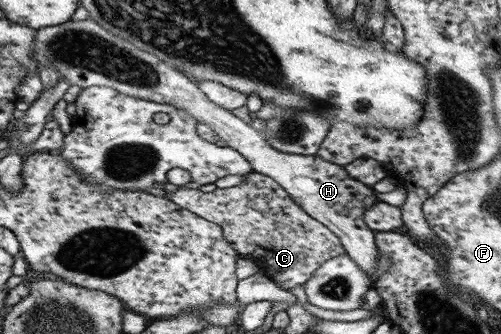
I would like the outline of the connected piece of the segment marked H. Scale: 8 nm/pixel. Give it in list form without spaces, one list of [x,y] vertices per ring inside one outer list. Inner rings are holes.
[[[69,19],[55,26],[36,29],[30,56],[35,58],[37,70],[39,67],[52,66],[68,84],[75,84],[81,89],[107,86],[133,98],[168,104],[177,110],[186,111],[197,123],[209,127],[225,146],[236,150],[249,164],[251,171],[271,178],[285,189],[303,212],[324,224],[340,241],[344,253],[361,272],[368,278],[375,274],[378,266],[375,232],[369,230],[363,222],[362,212],[378,199],[372,188],[349,178],[343,166],[325,162],[317,155],[287,154],[269,147],[260,132],[210,102],[191,78],[163,64],[163,61],[147,51],[139,50],[130,42],[108,33],[92,20]]]

